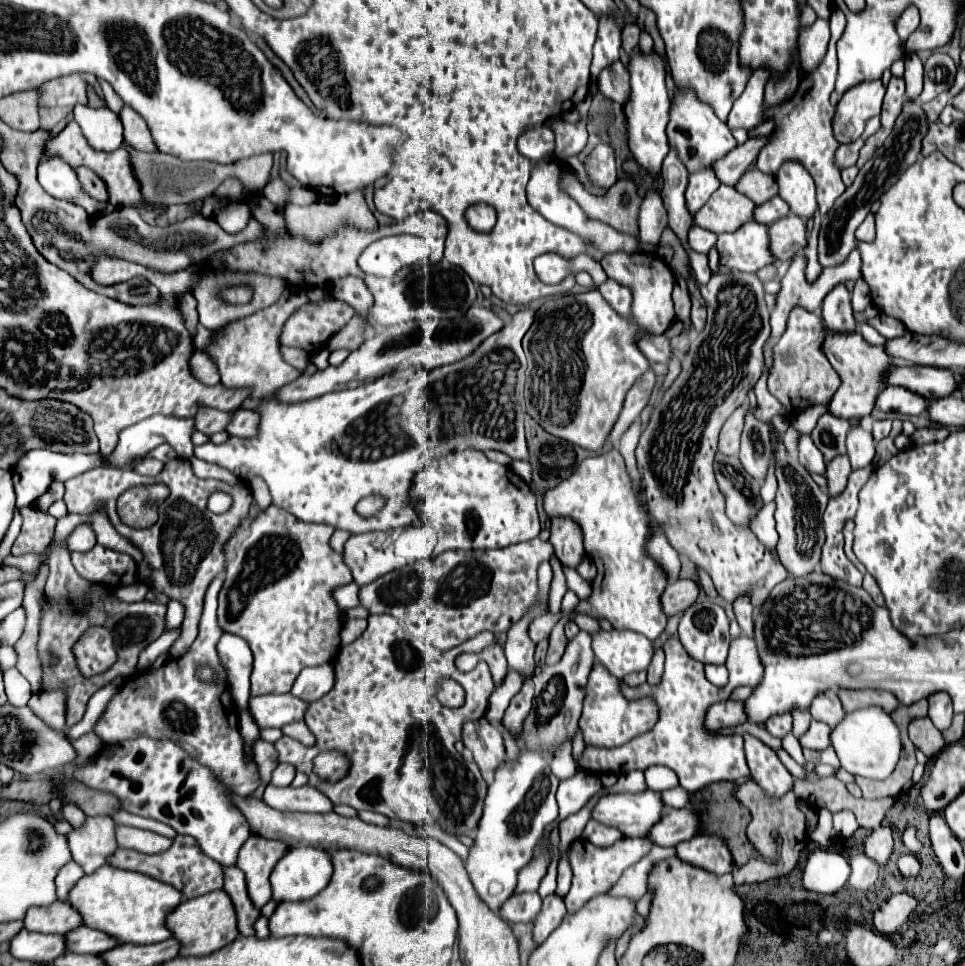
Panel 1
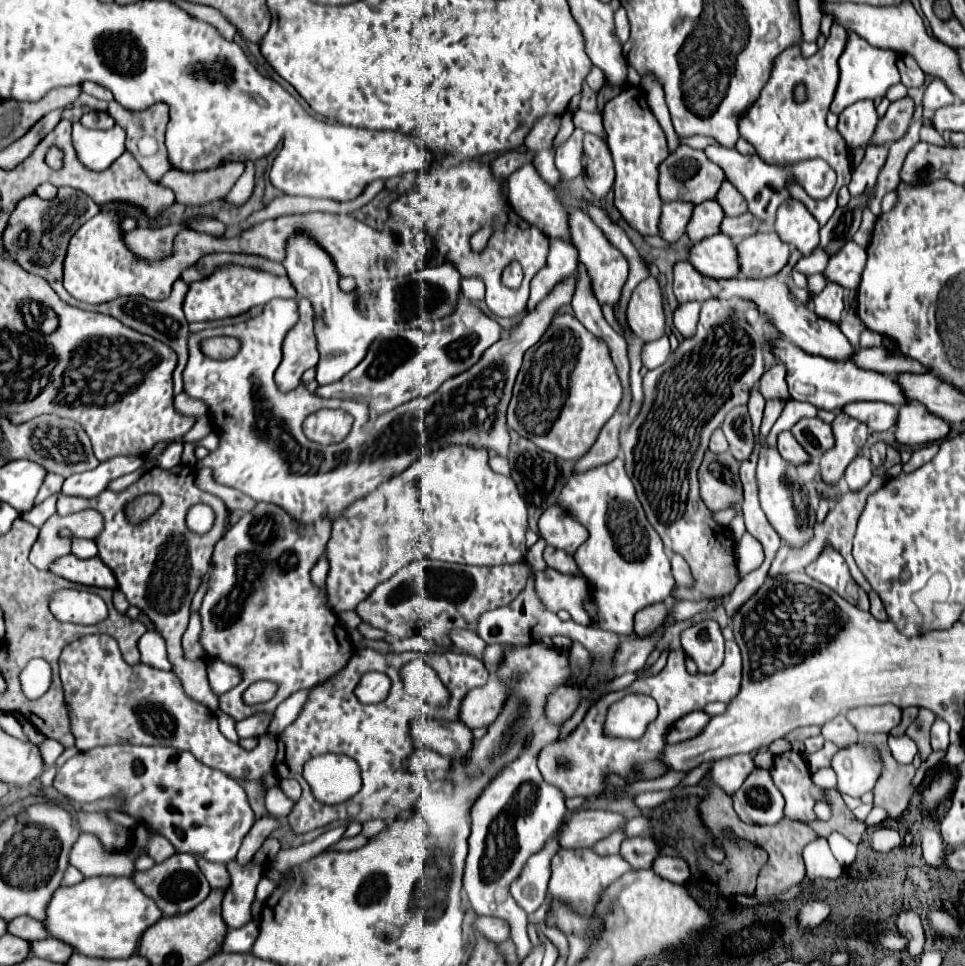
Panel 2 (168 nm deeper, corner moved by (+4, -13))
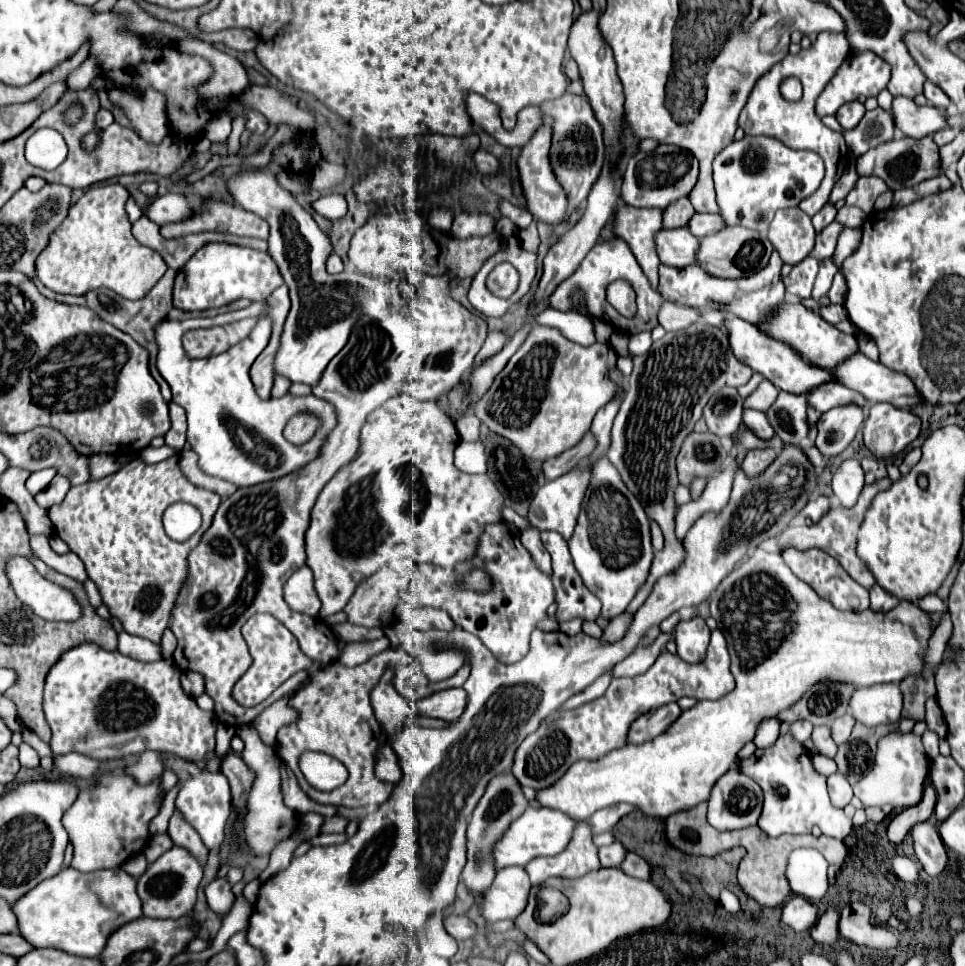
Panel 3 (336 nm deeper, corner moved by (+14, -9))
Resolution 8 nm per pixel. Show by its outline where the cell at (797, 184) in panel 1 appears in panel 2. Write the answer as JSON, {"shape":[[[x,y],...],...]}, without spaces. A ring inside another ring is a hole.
{"shape":[[[788,199],[778,207],[776,231],[782,241],[798,247],[802,255],[810,255],[818,247],[818,221],[806,211],[804,203],[798,199]]]}

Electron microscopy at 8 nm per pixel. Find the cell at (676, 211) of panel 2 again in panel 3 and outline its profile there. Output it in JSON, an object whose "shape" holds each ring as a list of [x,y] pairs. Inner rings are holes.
{"shape":[[[618,205],[612,219],[612,233],[624,239],[642,267],[655,290],[658,287],[658,265],[654,235],[662,229],[662,209],[634,209],[628,205]]]}

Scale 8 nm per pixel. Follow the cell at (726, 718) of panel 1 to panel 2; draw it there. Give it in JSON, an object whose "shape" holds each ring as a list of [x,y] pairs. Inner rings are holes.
{"shape":[[[694,711],[684,715],[682,719],[678,719],[672,729],[668,731],[666,741],[668,743],[682,743],[686,739],[692,739],[694,735],[702,733],[702,727],[706,727],[706,723],[710,721],[710,715],[704,711]]]}

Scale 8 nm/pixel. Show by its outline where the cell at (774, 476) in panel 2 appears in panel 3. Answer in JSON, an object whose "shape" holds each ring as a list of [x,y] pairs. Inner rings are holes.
{"shape":[[[772,447],[766,449],[750,449],[742,461],[742,469],[748,477],[754,477],[758,473],[764,471],[764,467],[768,467],[772,461],[776,459],[776,451]]]}

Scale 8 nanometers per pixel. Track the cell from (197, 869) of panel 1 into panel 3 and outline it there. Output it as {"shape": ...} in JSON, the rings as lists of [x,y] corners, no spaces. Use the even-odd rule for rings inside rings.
{"shape":[[[172,847],[164,855],[160,855],[152,865],[148,865],[146,873],[138,879],[138,895],[142,899],[144,915],[156,919],[180,919],[188,917],[194,911],[198,885],[202,881],[202,865],[184,847]]]}

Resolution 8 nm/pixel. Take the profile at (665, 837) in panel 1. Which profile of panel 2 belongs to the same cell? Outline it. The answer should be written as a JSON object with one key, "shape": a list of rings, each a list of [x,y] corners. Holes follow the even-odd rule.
{"shape":[[[632,837],[622,841],[620,855],[632,865],[632,869],[650,869],[650,863],[658,857],[658,847],[654,847],[654,839],[648,837]]]}

